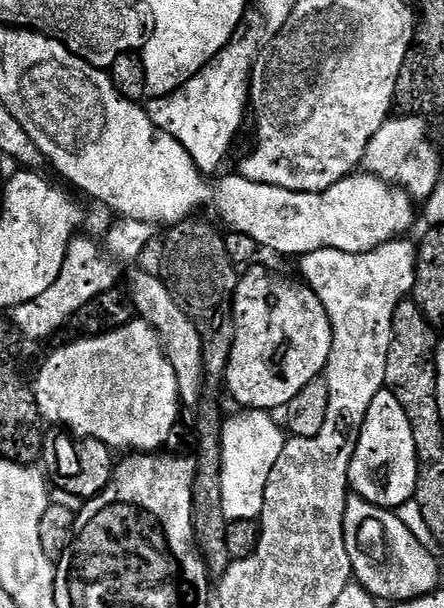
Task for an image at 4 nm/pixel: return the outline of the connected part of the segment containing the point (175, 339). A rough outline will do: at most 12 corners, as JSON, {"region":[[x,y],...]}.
{"region":[[134,272],[134,311],[162,337],[181,403],[203,399],[204,332],[161,275]]}

